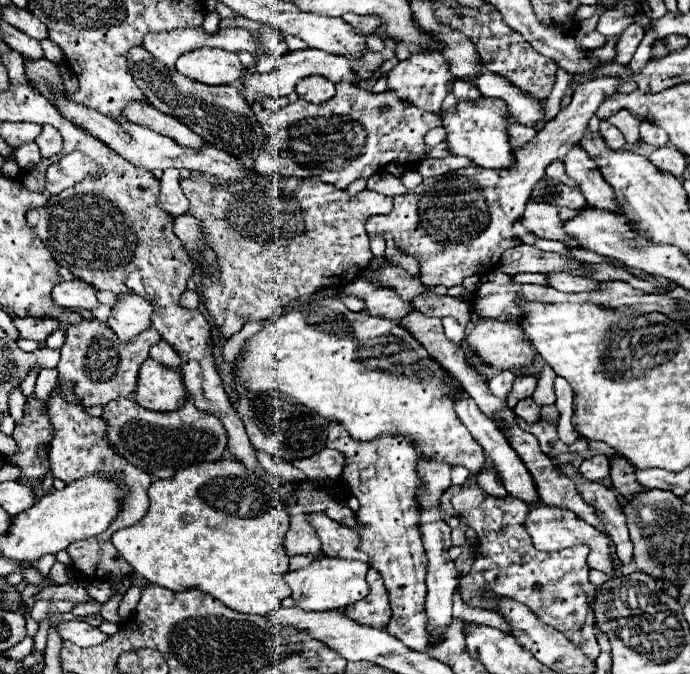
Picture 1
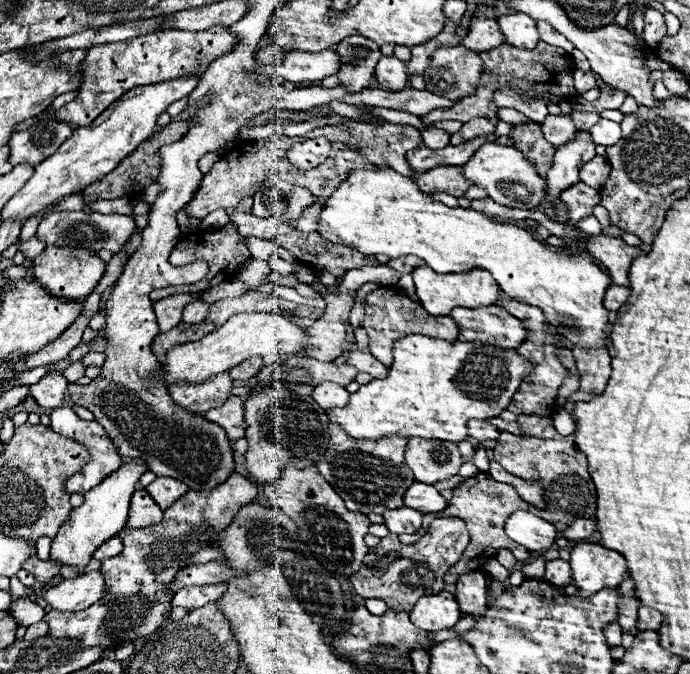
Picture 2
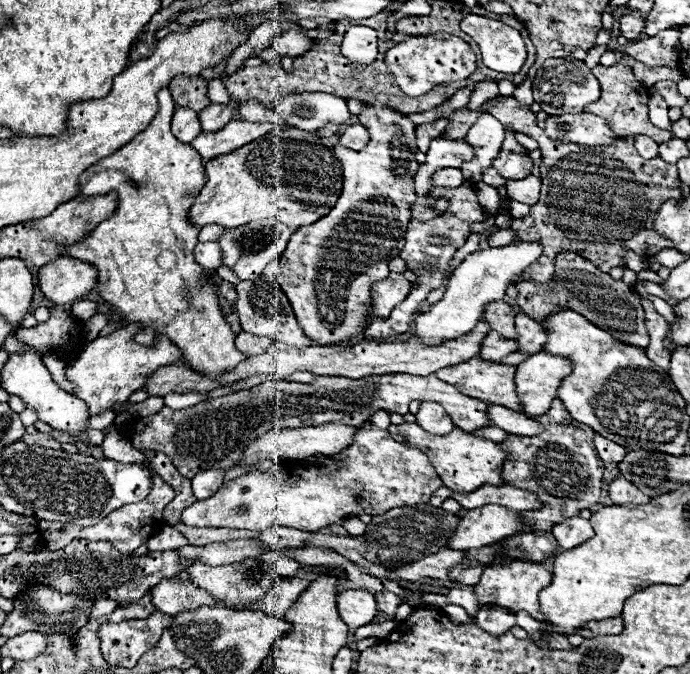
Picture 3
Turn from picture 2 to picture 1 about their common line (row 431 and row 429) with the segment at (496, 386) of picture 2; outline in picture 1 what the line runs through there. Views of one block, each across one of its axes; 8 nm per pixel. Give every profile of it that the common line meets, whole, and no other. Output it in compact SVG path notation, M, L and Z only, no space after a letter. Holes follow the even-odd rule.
M316 298L314 302L302 302L292 312L278 312L264 322L264 330L246 340L244 356L236 364L238 382L248 390L268 392L278 390L306 408L318 412L326 420L336 420L354 440L368 442L386 434L404 436L428 460L440 460L448 466L462 466L470 474L478 474L486 466L486 456L480 444L472 438L466 426L454 412L460 392L444 392L444 380L448 372L430 358L426 348L398 322L368 316L364 312L348 310L342 300Z

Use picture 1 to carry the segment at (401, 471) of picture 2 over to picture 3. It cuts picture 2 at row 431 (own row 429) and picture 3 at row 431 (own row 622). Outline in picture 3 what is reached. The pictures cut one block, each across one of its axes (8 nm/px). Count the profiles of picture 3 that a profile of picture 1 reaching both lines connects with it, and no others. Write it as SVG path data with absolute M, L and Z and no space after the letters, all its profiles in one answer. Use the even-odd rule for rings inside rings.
M408 422L400 426L392 424L388 432L392 434L392 438L396 438L396 442L408 444L424 452L430 458L432 466L436 468L438 476L442 478L444 486L456 494L470 494L484 484L504 484L504 478L500 478L500 466L504 466L504 462L508 460L508 454L504 454L504 450L496 442L476 438L460 428L454 428L452 434L448 436L434 436L422 430L418 424L408 424Z

